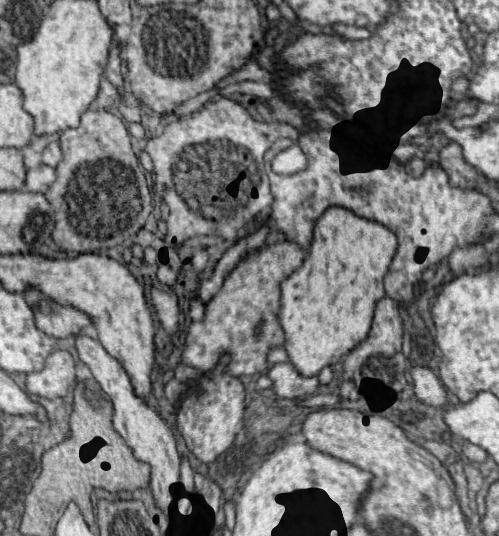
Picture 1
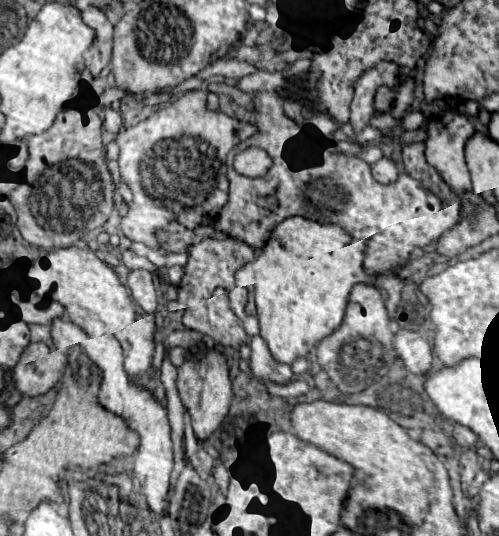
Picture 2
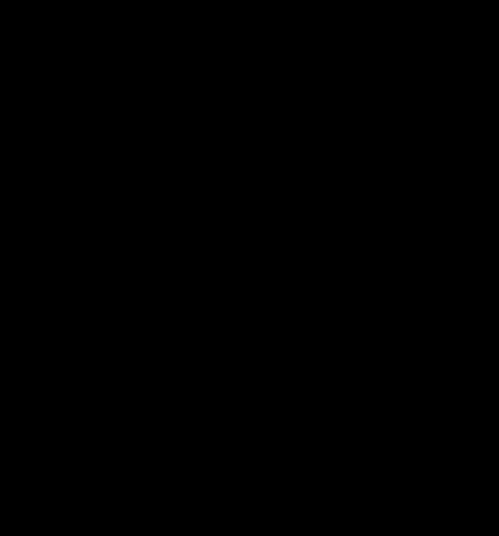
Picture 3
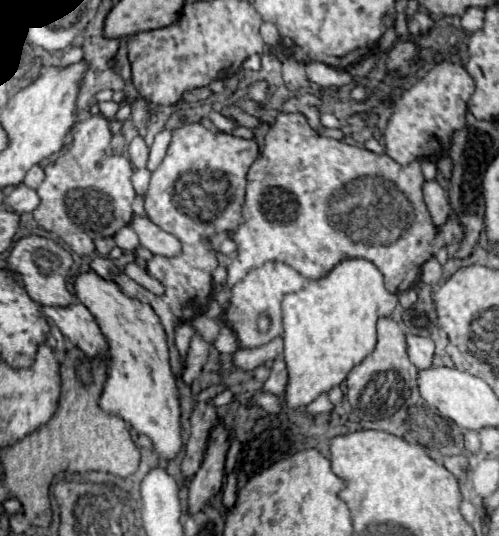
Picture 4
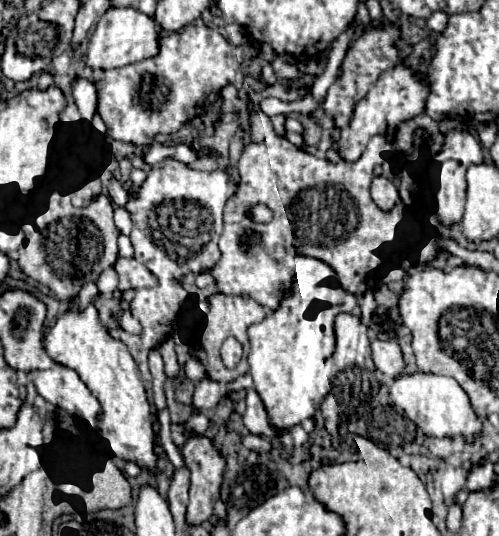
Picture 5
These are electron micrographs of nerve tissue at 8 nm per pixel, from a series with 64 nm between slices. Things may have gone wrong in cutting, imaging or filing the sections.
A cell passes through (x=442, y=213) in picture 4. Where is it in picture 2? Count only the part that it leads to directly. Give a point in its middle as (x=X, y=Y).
(x=386, y=172)

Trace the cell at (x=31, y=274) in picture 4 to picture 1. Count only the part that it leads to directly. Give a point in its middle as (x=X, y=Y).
(x=57, y=321)

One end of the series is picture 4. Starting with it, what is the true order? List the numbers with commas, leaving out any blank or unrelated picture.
4, 5, 2, 1

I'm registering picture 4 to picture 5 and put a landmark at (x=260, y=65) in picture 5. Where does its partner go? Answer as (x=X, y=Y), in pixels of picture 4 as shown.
(x=297, y=68)

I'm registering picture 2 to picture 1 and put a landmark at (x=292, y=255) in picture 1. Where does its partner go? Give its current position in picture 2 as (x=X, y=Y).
(x=246, y=248)

